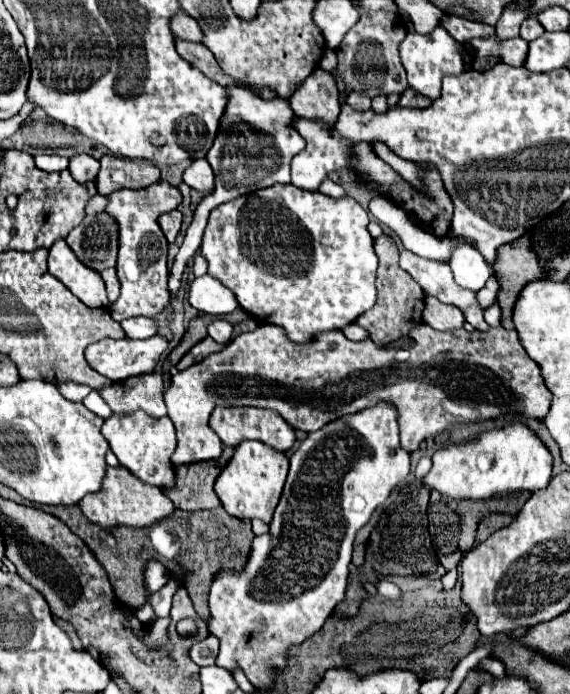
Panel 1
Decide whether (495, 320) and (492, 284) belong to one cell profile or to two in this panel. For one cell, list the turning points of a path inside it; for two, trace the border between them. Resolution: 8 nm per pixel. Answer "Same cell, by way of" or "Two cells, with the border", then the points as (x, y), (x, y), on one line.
Two cells, with the border (484, 310), (487, 310), (489, 308), (489, 305), (492, 305), (493, 303), (497, 302)

